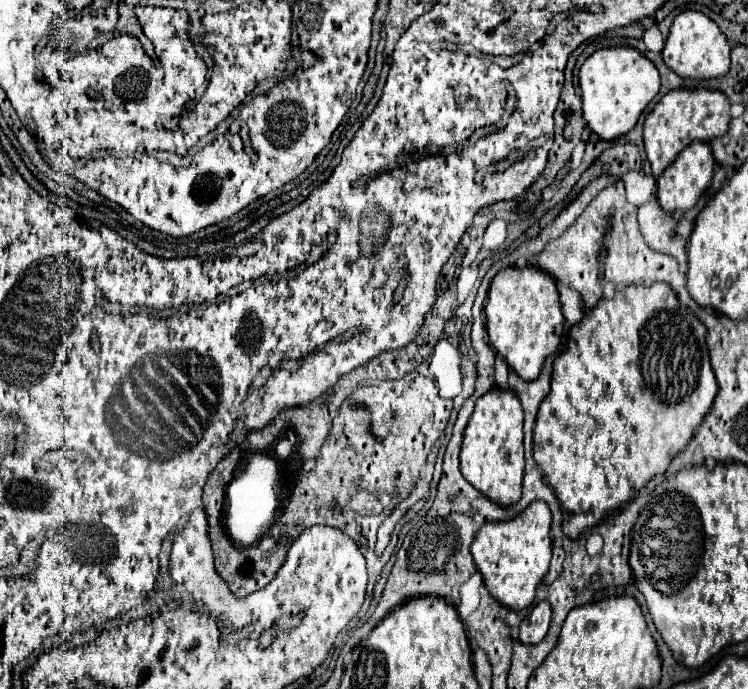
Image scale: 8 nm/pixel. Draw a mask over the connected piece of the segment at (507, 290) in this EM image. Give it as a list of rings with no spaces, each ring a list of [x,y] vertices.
[[[537,266],[527,268],[503,268],[491,282],[491,290],[485,304],[487,334],[495,352],[507,360],[507,364],[523,376],[523,380],[535,380],[543,362],[557,350],[563,334],[563,314],[557,284],[551,274]]]

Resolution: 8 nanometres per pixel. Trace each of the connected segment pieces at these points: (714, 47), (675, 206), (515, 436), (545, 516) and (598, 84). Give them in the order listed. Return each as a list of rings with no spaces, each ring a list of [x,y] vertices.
[[[685,10],[673,20],[661,54],[665,64],[681,78],[695,78],[695,80],[719,78],[725,76],[731,66],[729,60],[731,48],[727,44],[727,38],[723,36],[723,32],[719,32],[719,26],[713,20],[695,10]]]
[[[705,142],[689,144],[675,162],[657,178],[657,200],[665,212],[685,212],[697,204],[701,194],[707,190],[713,178],[715,158],[711,156],[711,148]]]
[[[495,386],[483,394],[475,412],[465,428],[465,438],[461,446],[461,474],[489,500],[509,508],[521,498],[523,482],[523,408],[517,394],[509,388]]]
[[[533,502],[517,518],[485,524],[471,546],[477,570],[489,594],[511,610],[523,610],[533,604],[535,590],[549,570],[551,562],[551,510],[545,502]]]
[[[629,46],[603,48],[593,52],[579,70],[581,112],[587,128],[601,140],[615,140],[637,124],[637,118],[659,92],[659,72],[655,64]]]

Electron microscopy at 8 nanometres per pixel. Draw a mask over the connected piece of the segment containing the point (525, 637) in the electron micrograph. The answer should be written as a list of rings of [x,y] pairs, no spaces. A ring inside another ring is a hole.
[[[539,602],[531,614],[521,622],[519,626],[519,642],[521,644],[539,644],[547,630],[549,630],[549,624],[551,624],[551,606],[549,602]]]

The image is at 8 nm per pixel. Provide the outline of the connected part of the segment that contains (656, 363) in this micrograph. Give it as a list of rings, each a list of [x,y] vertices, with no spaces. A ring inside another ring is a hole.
[[[667,282],[623,286],[611,300],[603,298],[589,310],[569,332],[567,350],[553,362],[551,392],[539,406],[533,430],[535,462],[557,494],[563,512],[573,512],[573,518],[563,522],[563,532],[579,538],[587,528],[633,500],[651,478],[663,474],[669,462],[685,450],[715,396],[717,380],[709,364],[705,326],[681,306]]]

